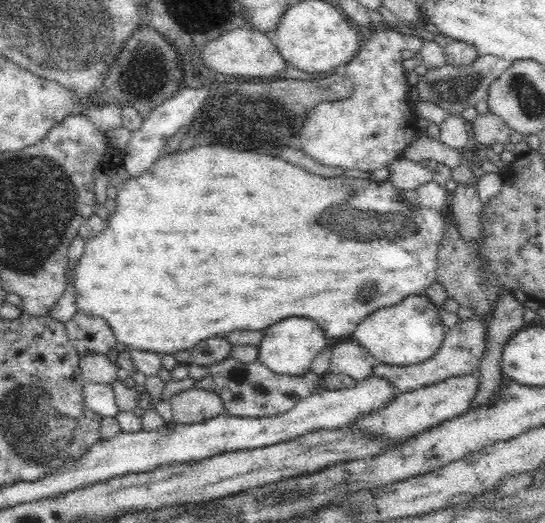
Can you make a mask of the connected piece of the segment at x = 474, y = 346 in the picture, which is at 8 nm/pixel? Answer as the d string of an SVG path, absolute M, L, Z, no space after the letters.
M474 315L471 318L461 319L453 328L445 328L445 332L442 345L428 360L416 365L388 365L378 363L376 367L373 367L372 374L388 378L394 384L397 391L400 392L423 388L424 386L446 380L449 377L472 374L472 371L480 365L482 353L485 353L484 347L486 347L487 343L486 324L478 318L478 315Z

